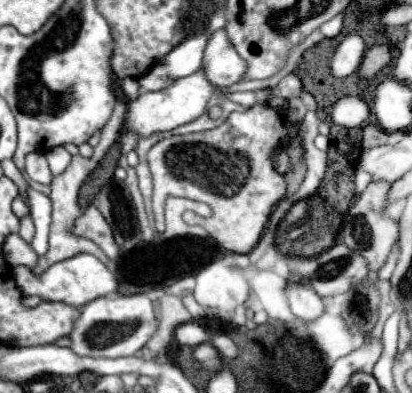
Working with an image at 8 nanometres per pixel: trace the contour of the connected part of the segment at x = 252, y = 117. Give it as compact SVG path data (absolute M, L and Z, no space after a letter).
M255 103L241 113L233 113L221 127L211 131L161 139L147 153L153 175L155 217L161 215L163 199L169 195L203 201L213 211L203 227L223 249L233 253L249 253L257 245L271 209L285 197L285 179L275 169L275 155L289 145L291 131L287 113L269 103Z

